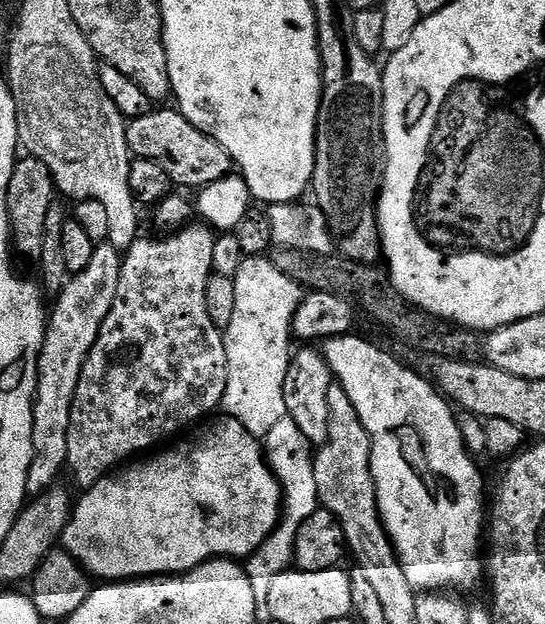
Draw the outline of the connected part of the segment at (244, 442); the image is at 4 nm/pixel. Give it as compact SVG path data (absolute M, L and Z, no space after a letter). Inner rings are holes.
M230 417L222 418L214 420L216 423L208 429L207 435L199 435L196 439L189 440L188 443L176 442L171 445L176 445L176 447L168 446L163 449L168 449L168 451L160 450L142 461L132 462L130 465L124 466L118 473L104 477L98 483L86 488L80 494L83 495L80 499L78 496L71 512L71 520L68 521L67 527L63 531L62 550L70 553L83 566L84 571L92 576L100 575L103 578L100 580L103 581L131 581L136 577L170 577L192 571L193 568L199 567L203 563L210 563L211 560L220 557L230 557L232 560L239 561L254 554L279 526L281 504L284 502L283 490L279 485L278 477L271 471L264 444L256 436L251 435L249 429L245 429L245 425L241 425L241 421Z

